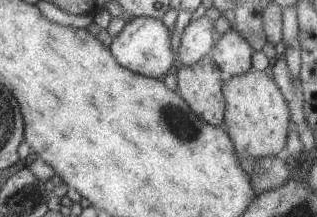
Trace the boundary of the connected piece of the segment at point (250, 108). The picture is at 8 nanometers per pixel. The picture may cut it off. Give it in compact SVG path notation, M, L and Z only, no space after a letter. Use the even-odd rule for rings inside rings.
M255 69L238 76L224 77L222 94L226 101L223 128L231 138L238 158L284 154L292 119L287 100L273 78Z

